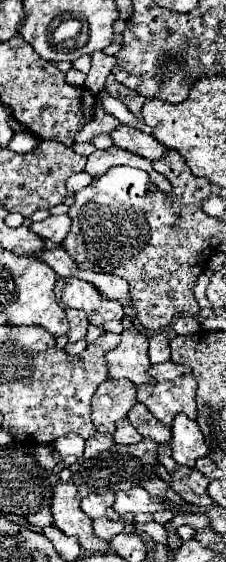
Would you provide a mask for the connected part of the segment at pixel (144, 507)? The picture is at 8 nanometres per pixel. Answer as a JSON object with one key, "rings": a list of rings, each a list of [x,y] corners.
{"rings":[[[132,488],[128,492],[116,492],[116,502],[112,508],[118,514],[126,514],[126,512],[138,514],[138,512],[158,512],[172,506],[164,504],[158,498],[152,498],[144,488]]]}

